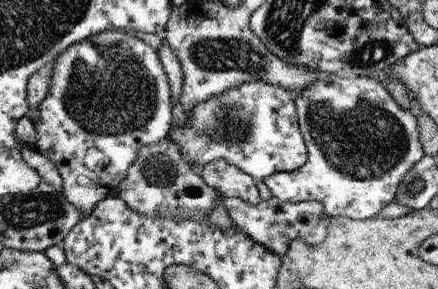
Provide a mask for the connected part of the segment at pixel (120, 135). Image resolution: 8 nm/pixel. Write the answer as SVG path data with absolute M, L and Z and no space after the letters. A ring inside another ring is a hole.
M110 29L89 36L60 52L54 66L53 84L36 119L36 144L31 147L52 160L64 180L65 200L76 206L82 217L93 214L94 208L108 197L118 197L128 170L137 162L142 148L159 143L172 131L170 84L162 68L161 56L132 31Z

